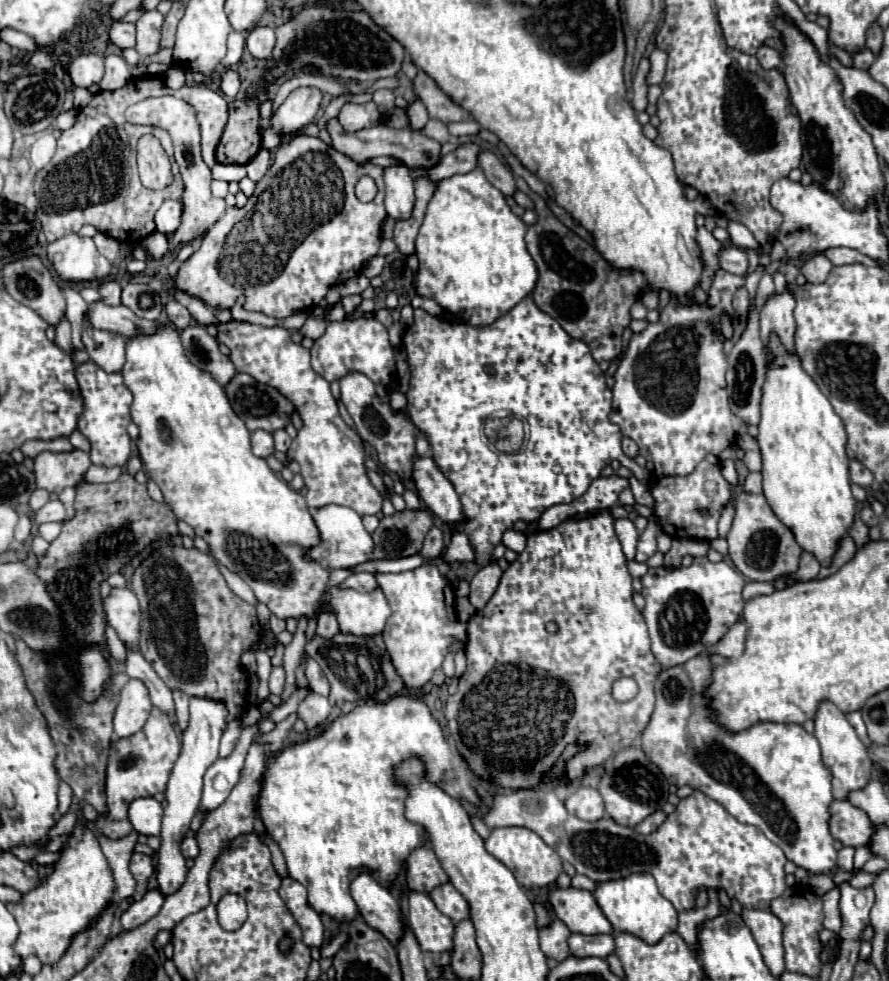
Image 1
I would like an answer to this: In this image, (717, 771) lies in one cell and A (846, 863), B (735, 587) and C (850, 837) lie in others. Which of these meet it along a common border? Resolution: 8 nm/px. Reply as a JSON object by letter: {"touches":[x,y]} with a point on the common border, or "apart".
{"A":{"touches":[836,860]},"B":{"touches":[686,661]},"C":{"touches":[828,823]}}

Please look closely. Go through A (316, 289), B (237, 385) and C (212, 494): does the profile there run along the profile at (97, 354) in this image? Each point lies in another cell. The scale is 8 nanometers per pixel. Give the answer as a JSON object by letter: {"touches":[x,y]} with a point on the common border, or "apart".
{"A":"apart","B":"apart","C":{"touches":[124,355]}}

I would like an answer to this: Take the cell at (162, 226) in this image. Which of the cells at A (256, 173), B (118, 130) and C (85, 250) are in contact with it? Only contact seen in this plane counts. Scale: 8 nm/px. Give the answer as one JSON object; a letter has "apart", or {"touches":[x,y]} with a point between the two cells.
{"A":"apart","B":{"touches":[159,207]},"C":"apart"}

